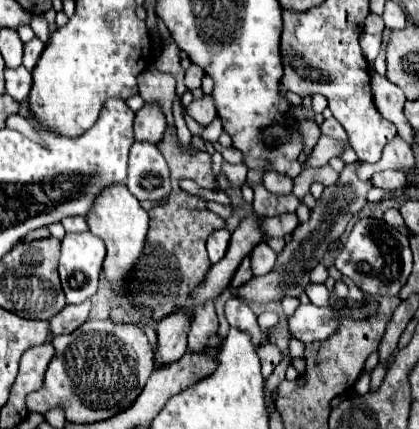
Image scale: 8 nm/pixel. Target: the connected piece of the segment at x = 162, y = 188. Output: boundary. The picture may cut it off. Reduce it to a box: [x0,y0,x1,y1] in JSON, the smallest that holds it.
[127,141,171,201]

